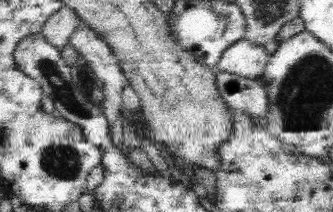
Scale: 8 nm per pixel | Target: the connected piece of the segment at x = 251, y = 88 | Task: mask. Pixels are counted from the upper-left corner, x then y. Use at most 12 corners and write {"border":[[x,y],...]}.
{"border":[[218,70],[229,108],[263,118],[267,93],[258,79]]}

